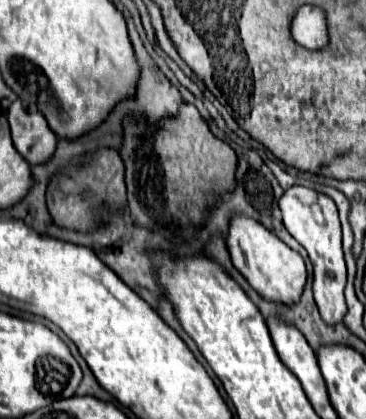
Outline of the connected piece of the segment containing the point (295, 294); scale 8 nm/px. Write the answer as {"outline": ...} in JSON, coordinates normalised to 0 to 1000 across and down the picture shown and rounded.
{"outline":[[[642,516],[626,539],[620,592],[637,621],[637,635],[669,659],[691,692],[730,721],[806,730],[828,702],[839,649],[828,616],[801,601],[779,578],[757,573],[730,544],[697,535],[697,525],[669,525],[669,516]]]}

